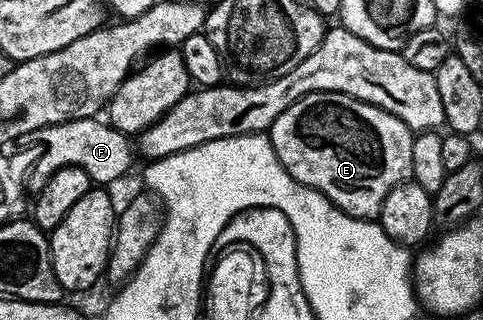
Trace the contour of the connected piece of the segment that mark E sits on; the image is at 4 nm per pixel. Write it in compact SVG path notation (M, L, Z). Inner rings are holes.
M311 93L302 99L298 99L298 103L286 107L286 111L282 111L282 115L278 115L278 119L274 119L270 130L270 140L274 151L278 155L278 159L282 163L284 170L286 170L294 180L302 183L306 187L310 187L314 191L318 191L326 199L330 199L343 213L349 213L351 217L362 217L365 219L379 218L380 212L382 211L382 203L386 199L386 195L390 195L390 191L394 186L400 185L402 182L411 178L413 136L413 130L408 129L406 123L402 123L402 119L398 119L394 115L390 115L386 111L374 107L370 103L359 101L350 95L342 95L341 93Z

